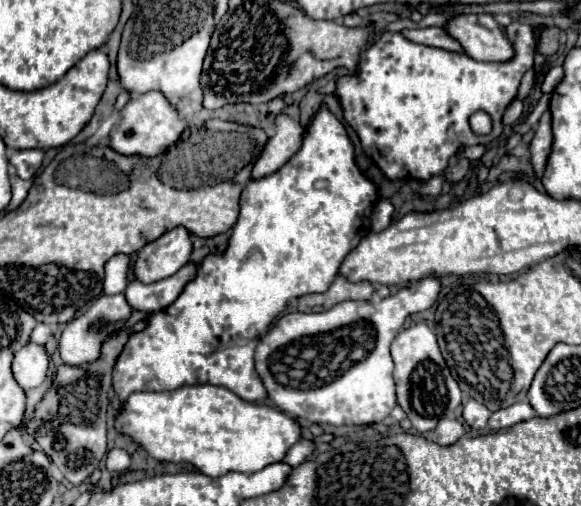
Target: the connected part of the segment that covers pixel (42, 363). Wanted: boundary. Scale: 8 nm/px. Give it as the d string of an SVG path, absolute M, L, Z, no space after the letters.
M30 342L16 352L12 362L12 374L14 380L20 384L20 388L30 390L40 386L46 378L46 370L48 370L48 354L44 346Z

